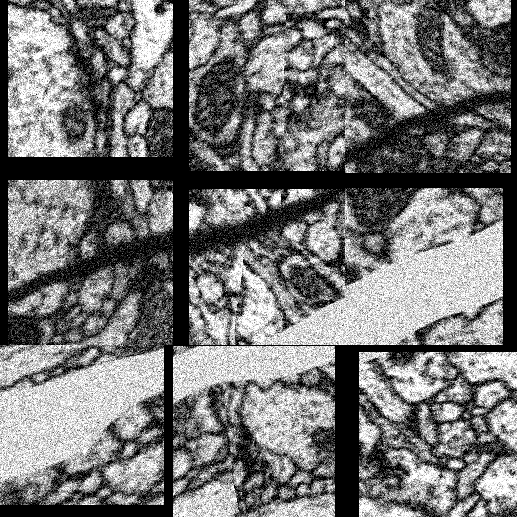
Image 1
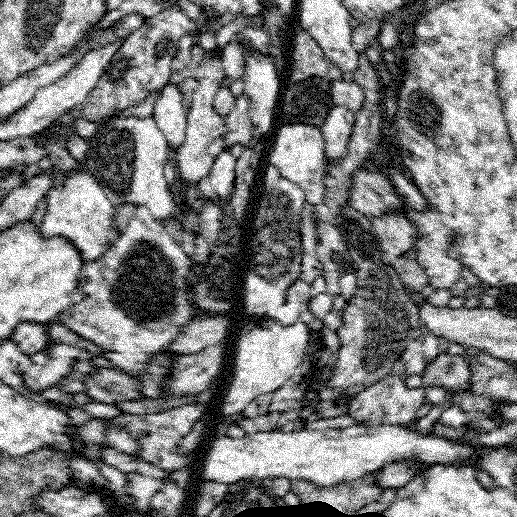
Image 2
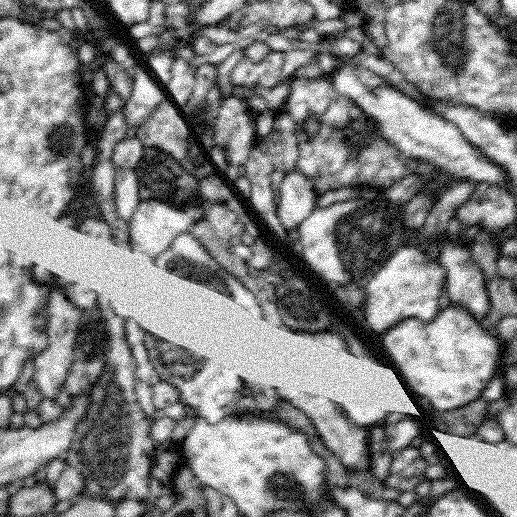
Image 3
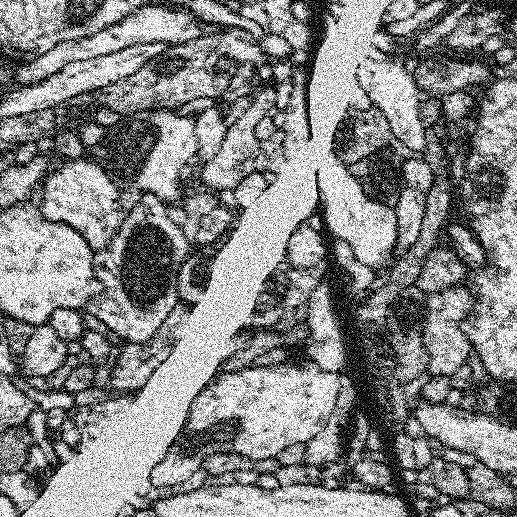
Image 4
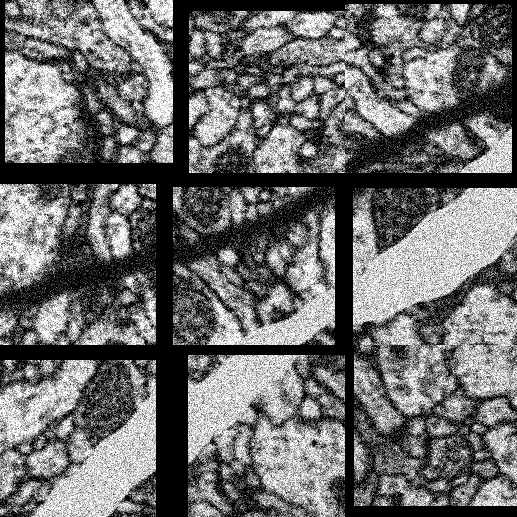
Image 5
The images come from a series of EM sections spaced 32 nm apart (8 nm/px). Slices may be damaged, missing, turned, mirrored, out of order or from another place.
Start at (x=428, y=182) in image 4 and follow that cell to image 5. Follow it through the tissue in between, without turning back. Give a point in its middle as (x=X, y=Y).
(x=124, y=198)

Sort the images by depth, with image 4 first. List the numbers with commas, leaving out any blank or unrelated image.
4, 2, 3, 1, 5

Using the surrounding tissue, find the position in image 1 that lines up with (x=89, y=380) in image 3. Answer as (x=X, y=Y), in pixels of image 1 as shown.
(x=133, y=287)

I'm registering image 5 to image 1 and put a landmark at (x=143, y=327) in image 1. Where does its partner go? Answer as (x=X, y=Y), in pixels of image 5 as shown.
(x=95, y=387)

